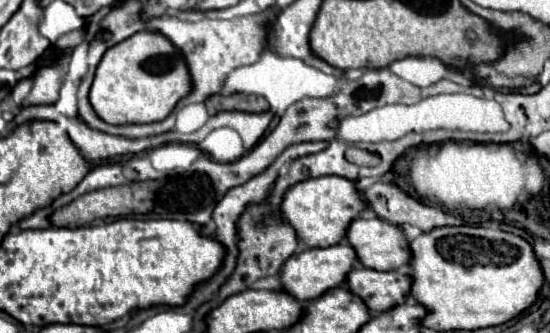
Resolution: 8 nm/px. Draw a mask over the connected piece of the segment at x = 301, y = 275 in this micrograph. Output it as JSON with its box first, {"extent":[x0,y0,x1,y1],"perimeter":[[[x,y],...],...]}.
{"extent":[281,241,357,303],"perimeter":[[[343,241],[343,243],[333,245],[333,247],[325,247],[325,249],[309,249],[309,251],[297,253],[291,259],[287,259],[287,263],[283,265],[283,271],[281,271],[283,289],[289,291],[297,301],[307,303],[307,301],[317,299],[319,295],[327,293],[329,289],[345,283],[347,273],[357,263],[357,253],[347,241]]]}

